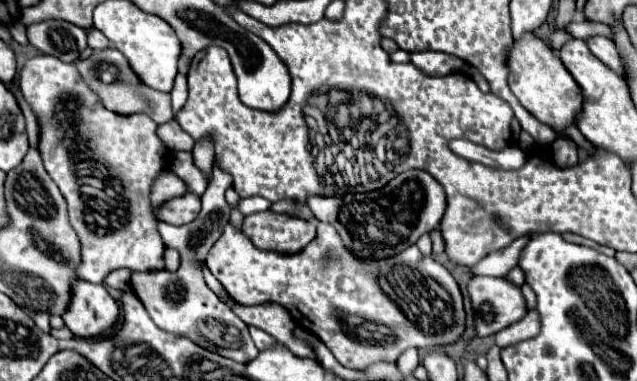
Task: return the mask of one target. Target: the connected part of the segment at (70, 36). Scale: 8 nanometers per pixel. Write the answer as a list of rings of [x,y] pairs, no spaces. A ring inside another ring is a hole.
[[[61,19],[41,21],[27,27],[27,39],[45,55],[73,63],[87,49],[87,31]]]

